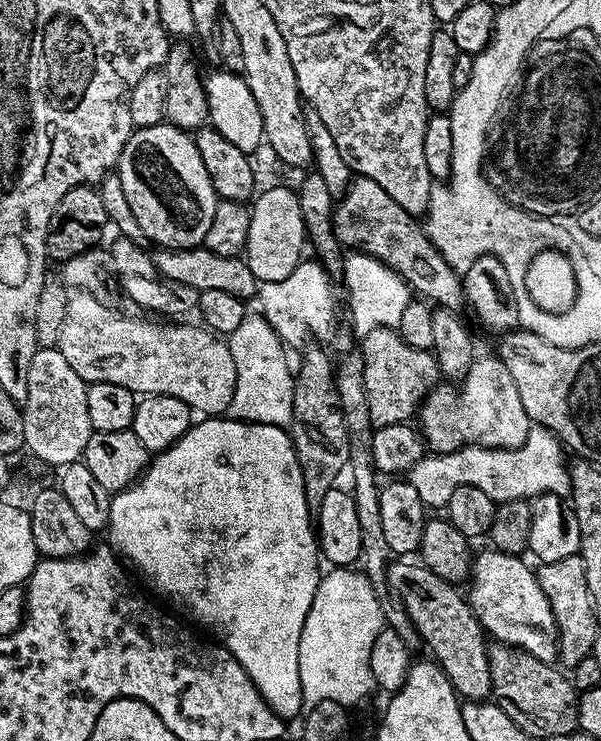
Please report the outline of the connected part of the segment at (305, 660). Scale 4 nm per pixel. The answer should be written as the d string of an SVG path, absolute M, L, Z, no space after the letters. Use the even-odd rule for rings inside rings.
M336 566L328 571L321 575L320 585L316 587L298 646L298 670L304 679L304 703L311 706L332 701L354 708L360 700L374 692L370 646L374 646L374 638L378 638L382 627L381 621L376 619L380 616L378 598L371 589L371 582L359 570Z

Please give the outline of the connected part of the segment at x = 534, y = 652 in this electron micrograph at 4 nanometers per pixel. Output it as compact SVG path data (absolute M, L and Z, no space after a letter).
M488 550L481 556L479 553L472 561L466 599L481 628L493 641L510 648L520 648L539 660L552 662L560 655L554 610L546 594L542 594L542 586L538 586L535 571L531 567L528 569L522 561L519 555L512 556L495 550Z

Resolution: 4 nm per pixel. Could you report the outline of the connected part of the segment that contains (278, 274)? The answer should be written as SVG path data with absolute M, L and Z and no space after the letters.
M268 188L260 194L255 197L256 208L250 218L246 259L260 284L282 282L282 278L290 278L305 255L306 235L302 210L299 208L297 193L292 188Z

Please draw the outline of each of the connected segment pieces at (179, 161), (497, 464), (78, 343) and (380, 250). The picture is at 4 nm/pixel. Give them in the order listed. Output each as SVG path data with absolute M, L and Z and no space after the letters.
M167 122L136 128L120 155L118 175L120 188L126 194L126 202L141 237L153 240L156 246L164 250L203 245L206 230L210 230L210 218L214 218L218 197L196 141L185 129Z
M529 427L526 442L517 448L481 448L469 444L456 452L425 454L406 473L408 483L418 490L418 498L429 509L447 509L450 494L458 486L478 486L492 500L528 500L546 494L567 497L572 491L572 474L569 461L564 461L566 449L549 428Z
M77 291L69 295L58 347L62 358L74 366L74 374L81 376L88 384L114 382L114 386L126 386L137 394L182 398L182 402L186 402L193 413L208 418L216 418L229 411L236 378L227 339L203 326L195 328L192 324L155 324L152 320L119 316L114 309L107 308L104 302L101 297L91 296L88 292Z
M356 176L343 196L335 201L333 210L333 230L340 244L348 250L355 250L365 256L382 261L387 268L393 268L403 280L416 288L421 297L440 306L448 306L451 300L464 300L464 285L456 269L450 267L429 238L427 231L418 225L412 216L378 182L365 176Z

